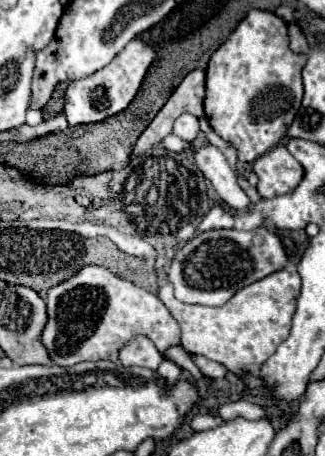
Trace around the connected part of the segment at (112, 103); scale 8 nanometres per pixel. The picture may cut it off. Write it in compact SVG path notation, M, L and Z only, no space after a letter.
M133 38L111 60L111 64L107 64L105 68L97 70L95 74L87 76L87 78L69 82L63 108L63 112L67 116L67 122L71 126L75 126L75 124L87 124L87 122L101 122L101 120L105 120L109 116L115 116L115 114L123 112L131 104L131 100L135 98L135 94L139 92L149 66L157 58L157 52L159 52L157 44L147 44L141 38Z

